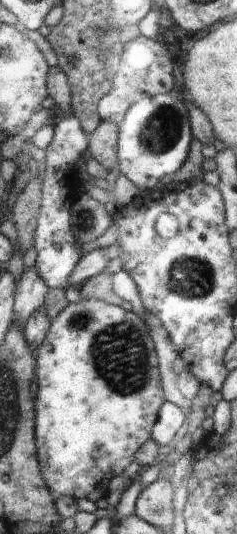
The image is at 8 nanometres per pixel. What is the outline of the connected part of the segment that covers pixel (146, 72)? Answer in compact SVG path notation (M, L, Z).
M145 36L135 38L125 44L123 56L120 57L119 70L113 78L113 86L99 100L99 114L103 121L121 123L131 104L135 104L141 98L167 94L173 88L173 64L171 64L169 50L158 40Z

